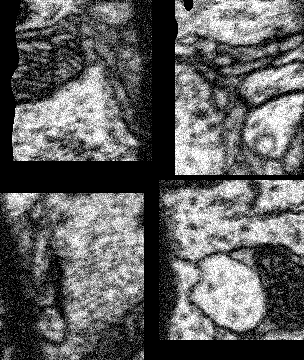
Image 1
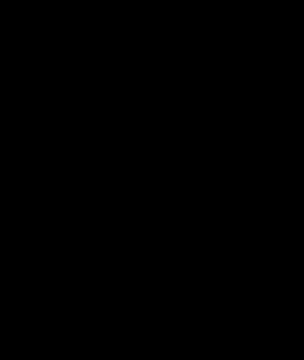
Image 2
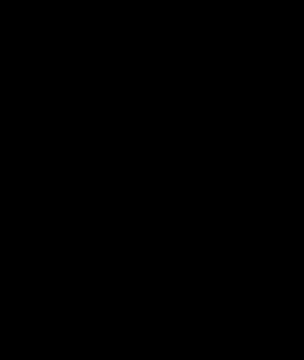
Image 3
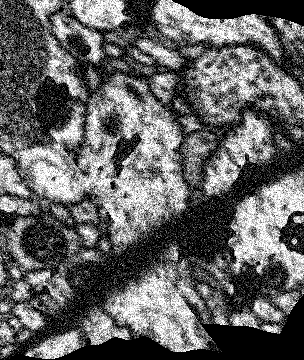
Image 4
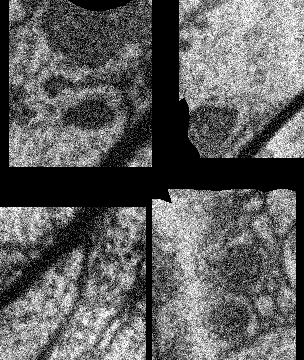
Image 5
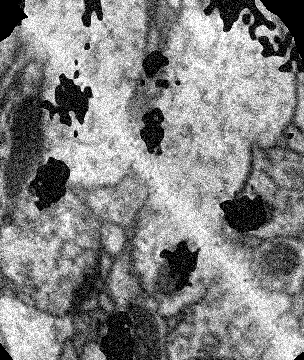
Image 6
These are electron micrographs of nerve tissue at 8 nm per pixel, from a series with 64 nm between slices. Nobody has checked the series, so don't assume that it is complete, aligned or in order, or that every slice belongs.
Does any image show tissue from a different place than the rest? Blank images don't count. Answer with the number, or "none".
1

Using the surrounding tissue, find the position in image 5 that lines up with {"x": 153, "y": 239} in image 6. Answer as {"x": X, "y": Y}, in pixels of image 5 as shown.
{"x": 83, "y": 158}

